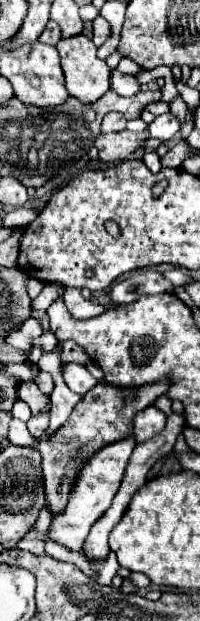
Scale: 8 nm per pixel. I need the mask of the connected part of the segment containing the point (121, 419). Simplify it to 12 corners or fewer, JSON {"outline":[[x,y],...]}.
{"outline":[[97,384],[39,440],[51,516],[65,512],[83,446],[133,434],[133,416],[167,384],[119,392]]}

